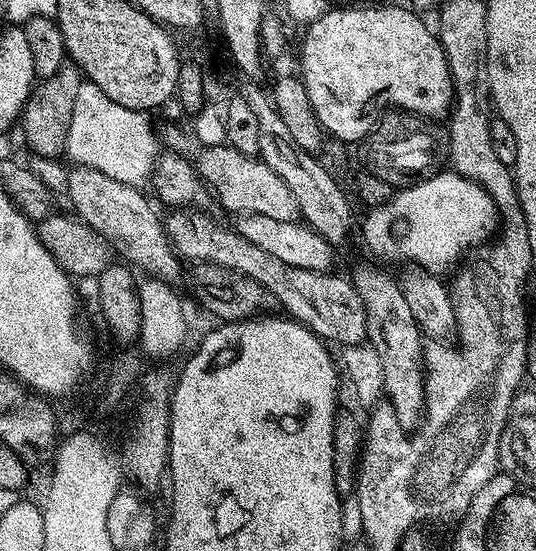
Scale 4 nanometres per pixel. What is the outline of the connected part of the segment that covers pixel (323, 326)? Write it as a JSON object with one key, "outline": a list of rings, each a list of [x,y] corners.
{"outline":[[[186,207],[168,213],[165,216],[167,237],[184,261],[225,266],[229,270],[237,270],[237,274],[253,278],[253,282],[261,282],[261,286],[273,294],[276,305],[280,309],[283,307],[282,311],[290,319],[304,324],[324,342],[338,346],[357,345],[364,343],[368,337],[369,315],[366,306],[347,276],[334,276],[331,270],[314,272],[289,266],[289,262],[281,262],[281,258],[253,246],[253,242],[249,242],[249,238],[242,236],[234,227],[217,224],[209,217],[202,216],[199,210]]]}

